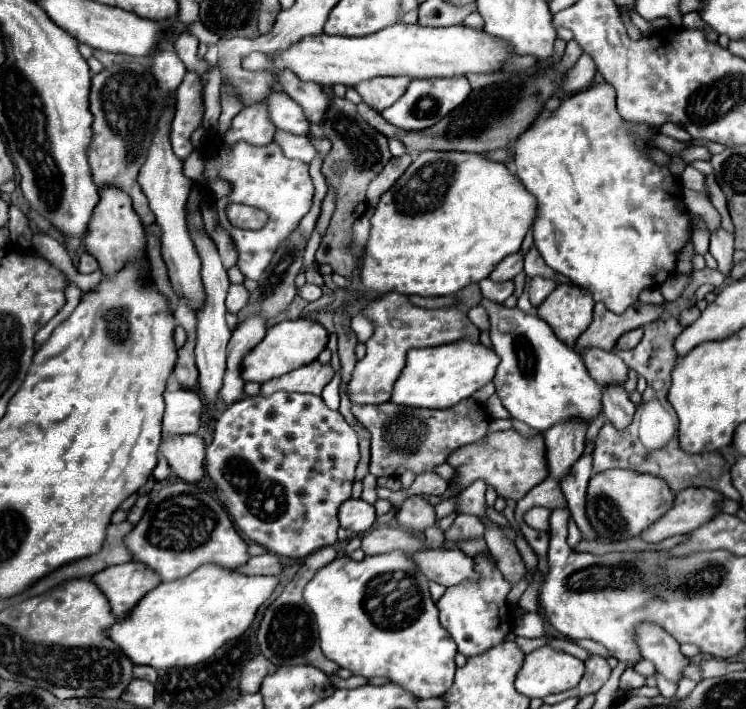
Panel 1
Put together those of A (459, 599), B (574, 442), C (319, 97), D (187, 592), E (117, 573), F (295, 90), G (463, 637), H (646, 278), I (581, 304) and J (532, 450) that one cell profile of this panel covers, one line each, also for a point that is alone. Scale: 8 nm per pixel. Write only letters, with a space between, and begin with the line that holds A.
A G
B
C F
D
E
H
I
J

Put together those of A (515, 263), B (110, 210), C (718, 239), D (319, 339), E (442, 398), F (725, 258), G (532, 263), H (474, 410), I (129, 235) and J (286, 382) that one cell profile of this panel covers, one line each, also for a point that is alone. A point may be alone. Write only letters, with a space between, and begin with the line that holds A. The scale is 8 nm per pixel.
A
B I
C F
D
E
G
H
J

